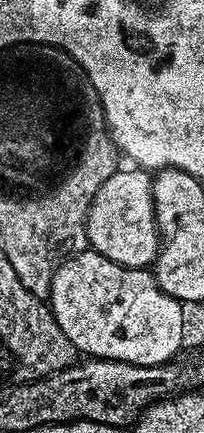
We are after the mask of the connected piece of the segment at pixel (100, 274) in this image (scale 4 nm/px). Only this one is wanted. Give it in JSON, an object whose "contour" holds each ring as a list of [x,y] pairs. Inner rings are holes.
{"contour":[[[91,248],[61,262],[52,277],[47,301],[54,320],[58,320],[58,328],[66,332],[66,340],[70,340],[76,351],[84,356],[106,358],[109,362],[129,362],[135,366],[162,366],[175,359],[172,357],[184,342],[185,307],[174,296],[162,292],[155,273],[148,268],[135,270],[114,264],[114,260],[106,260],[106,256]]]}

